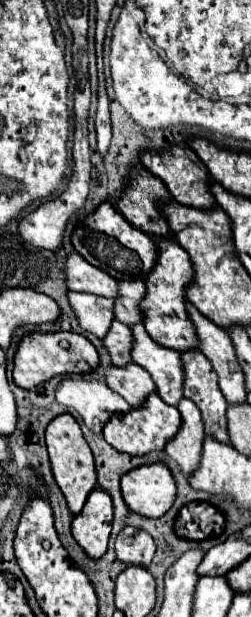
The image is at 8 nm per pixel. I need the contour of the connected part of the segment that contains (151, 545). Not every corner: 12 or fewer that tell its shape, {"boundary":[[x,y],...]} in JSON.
{"boundary":[[125,526],[115,538],[121,562],[147,568],[155,542]]}

